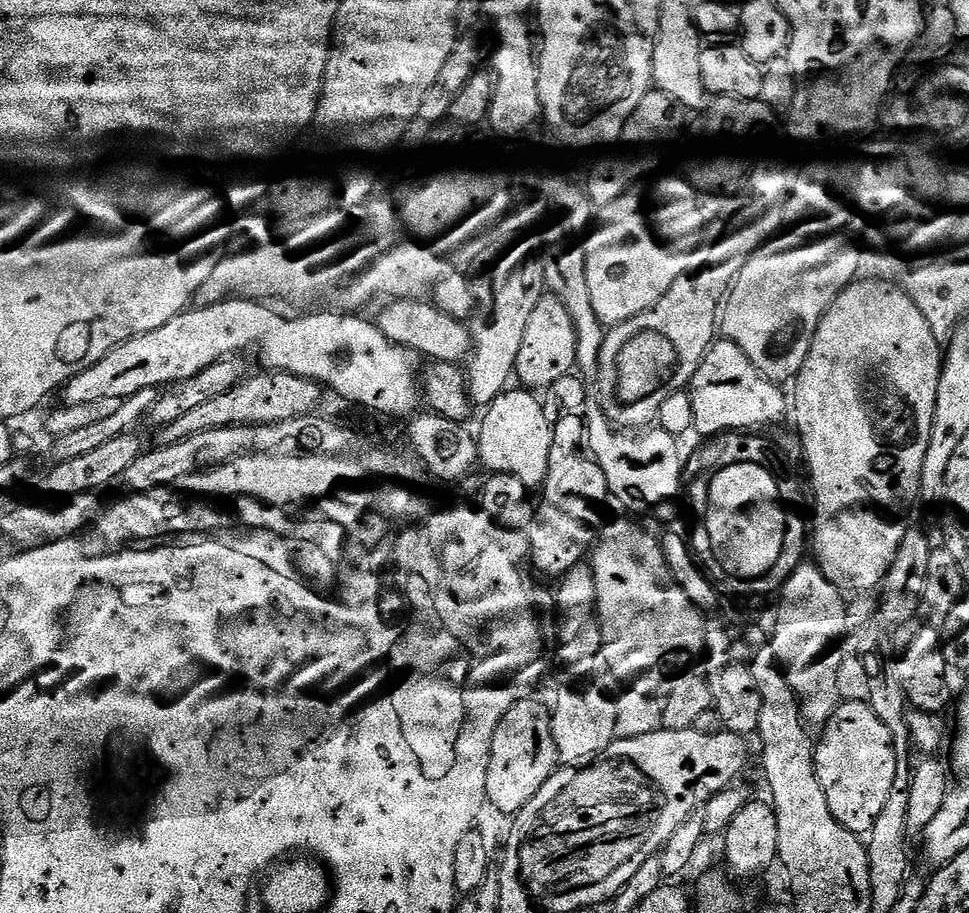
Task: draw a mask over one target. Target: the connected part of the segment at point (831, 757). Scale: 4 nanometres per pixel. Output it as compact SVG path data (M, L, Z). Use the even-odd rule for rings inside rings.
M863 699L841 703L823 732L824 737L815 745L816 773L822 794L826 794L826 802L830 802L830 814L834 814L846 830L867 834L874 822L878 822L878 814L882 814L882 806L886 806L890 790L894 790L894 738Z

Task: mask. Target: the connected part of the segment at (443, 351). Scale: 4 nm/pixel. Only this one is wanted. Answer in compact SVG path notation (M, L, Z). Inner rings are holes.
M392 302L380 312L378 327L387 340L417 352L425 361L463 365L473 349L469 329L461 321L442 314L428 302Z

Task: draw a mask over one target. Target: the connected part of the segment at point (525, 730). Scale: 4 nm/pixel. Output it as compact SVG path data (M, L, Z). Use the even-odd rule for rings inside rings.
M531 699L522 700L504 715L494 734L494 742L490 746L490 766L486 770L487 803L491 807L493 804L502 815L508 816L507 818L515 817L516 813L535 800L537 794L542 790L542 786L558 771L556 743L549 709L532 703Z

